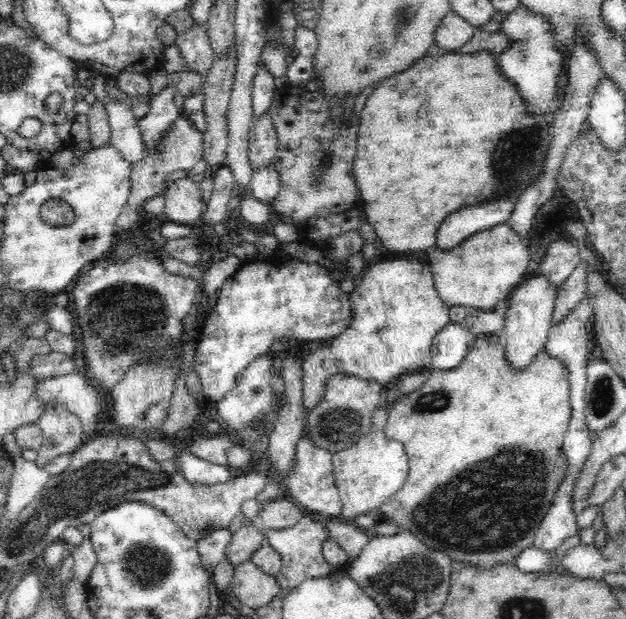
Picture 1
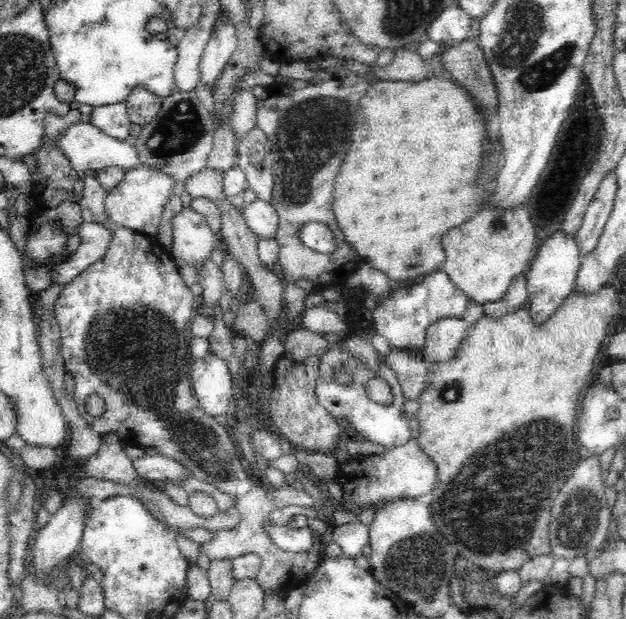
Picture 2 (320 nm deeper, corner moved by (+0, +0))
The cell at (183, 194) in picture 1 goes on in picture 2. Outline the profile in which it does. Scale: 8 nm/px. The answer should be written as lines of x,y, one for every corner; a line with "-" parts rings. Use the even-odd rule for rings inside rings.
184,207
172,221
172,261
192,294
200,296
203,288
198,282
199,271
211,260
212,250
220,242
206,219
190,207

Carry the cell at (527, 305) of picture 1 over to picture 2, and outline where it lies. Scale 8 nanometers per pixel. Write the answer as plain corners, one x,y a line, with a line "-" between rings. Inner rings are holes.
562,228
547,238
537,250
535,258
526,272
528,285
529,316
533,324
542,325
562,306
564,299
575,289
575,282
581,266
580,249
576,236
568,237

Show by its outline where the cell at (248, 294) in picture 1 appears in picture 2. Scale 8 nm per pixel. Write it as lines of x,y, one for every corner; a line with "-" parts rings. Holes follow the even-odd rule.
208,352
190,364
189,374
193,395
205,413
213,417
226,414
234,387
224,360

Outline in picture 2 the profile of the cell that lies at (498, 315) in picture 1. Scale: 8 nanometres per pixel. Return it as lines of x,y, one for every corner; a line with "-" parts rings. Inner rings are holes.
522,273
512,280
510,288
508,288
502,298
483,304
484,315
492,318
500,318
505,314
516,312
527,300
528,285
526,285
526,273

